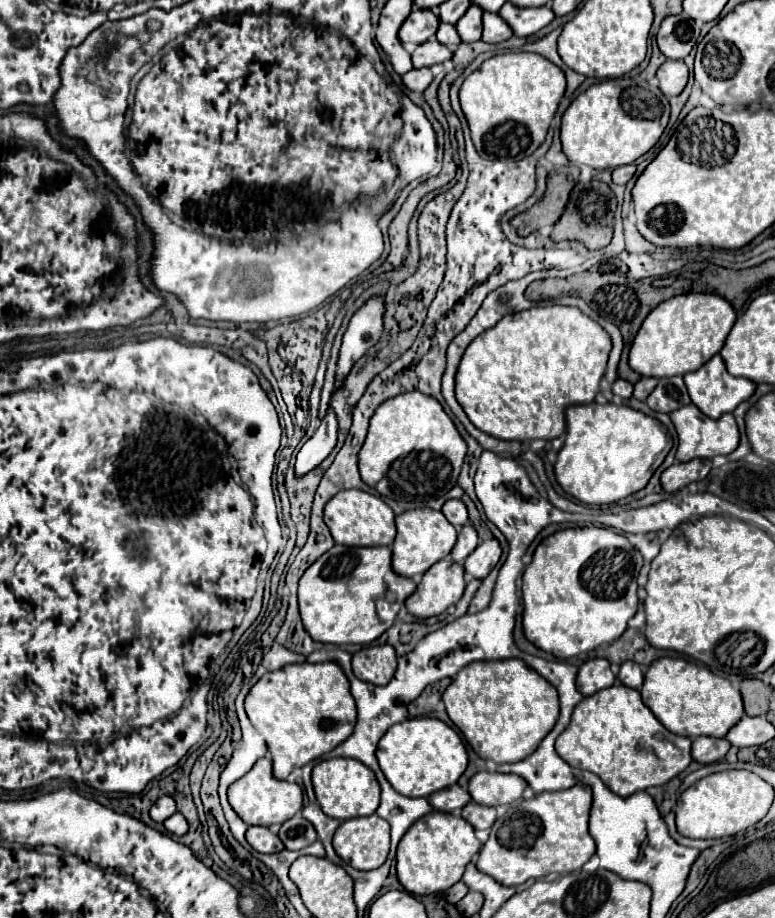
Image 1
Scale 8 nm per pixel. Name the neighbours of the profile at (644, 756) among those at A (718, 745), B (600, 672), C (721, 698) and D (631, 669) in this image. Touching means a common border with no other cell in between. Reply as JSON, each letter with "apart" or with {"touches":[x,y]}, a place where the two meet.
{"A":{"touches":[690,750]},"B":{"touches":[600,689]},"C":{"touches":[658,719]},"D":{"touches":[628,686]}}

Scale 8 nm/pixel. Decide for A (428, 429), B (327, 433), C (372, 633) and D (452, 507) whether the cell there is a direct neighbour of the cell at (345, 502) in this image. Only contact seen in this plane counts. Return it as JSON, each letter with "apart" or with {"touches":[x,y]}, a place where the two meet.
{"A":{"touches":[381,496]},"B":"apart","C":{"touches":[360,546]},"D":"apart"}

